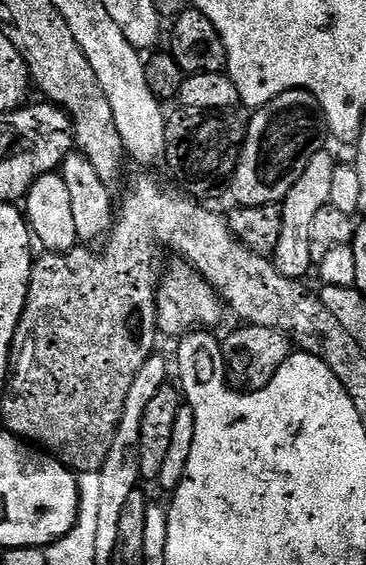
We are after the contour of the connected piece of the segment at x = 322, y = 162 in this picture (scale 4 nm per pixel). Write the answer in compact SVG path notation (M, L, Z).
M330 151L317 153L312 158L312 163L300 175L296 187L288 191L285 201L281 202L282 226L280 227L280 243L276 243L272 254L274 266L280 271L280 275L293 279L305 278L305 273L311 272L315 264L312 259L312 219L316 219L316 211L327 208L330 204L332 195L332 177L334 175L334 166L336 158L330 154Z

